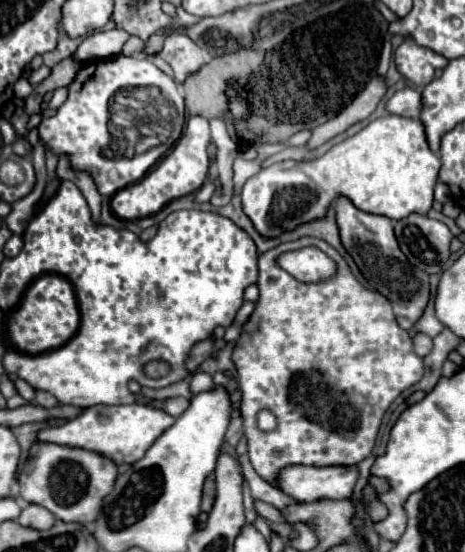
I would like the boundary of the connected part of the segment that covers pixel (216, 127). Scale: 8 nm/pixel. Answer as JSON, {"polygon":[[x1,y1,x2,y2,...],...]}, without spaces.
{"polygon":[[211,119,211,135,213,141,217,145,217,159,215,159,215,173,219,173,219,181,223,183,221,193,217,193,210,203,213,203,215,208,223,207,231,201,233,195,233,161,237,157,237,145,235,141,231,141,227,127,223,121,219,119]]}

